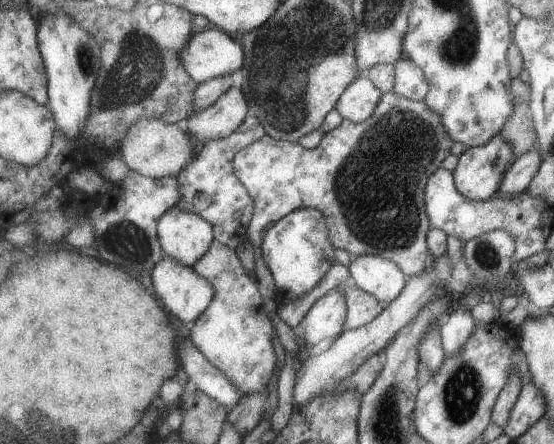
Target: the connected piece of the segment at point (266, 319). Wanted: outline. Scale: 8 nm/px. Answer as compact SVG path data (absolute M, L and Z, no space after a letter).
M218 240L212 242L208 253L199 259L198 263L194 265L194 269L212 282L215 296L211 306L204 311L191 328L190 339L244 394L263 390L264 388L270 391L270 385L275 385L272 381L277 377L276 369L278 369L278 357L276 357L276 351L274 351L275 325L270 314L266 311L257 276L244 265L237 250L230 249Z

